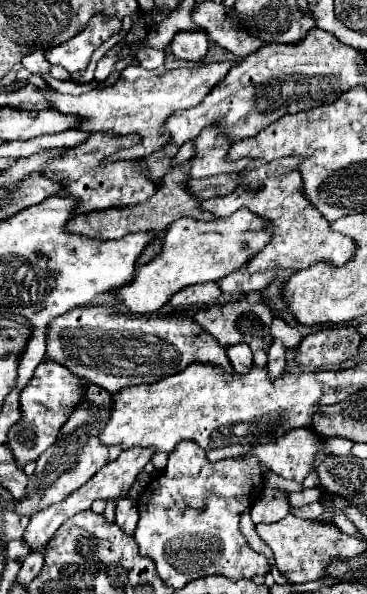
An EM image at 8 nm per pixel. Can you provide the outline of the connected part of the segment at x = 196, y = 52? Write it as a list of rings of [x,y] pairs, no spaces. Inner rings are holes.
[[[178,30],[170,42],[172,54],[184,60],[204,58],[208,48],[208,38],[202,30]]]

